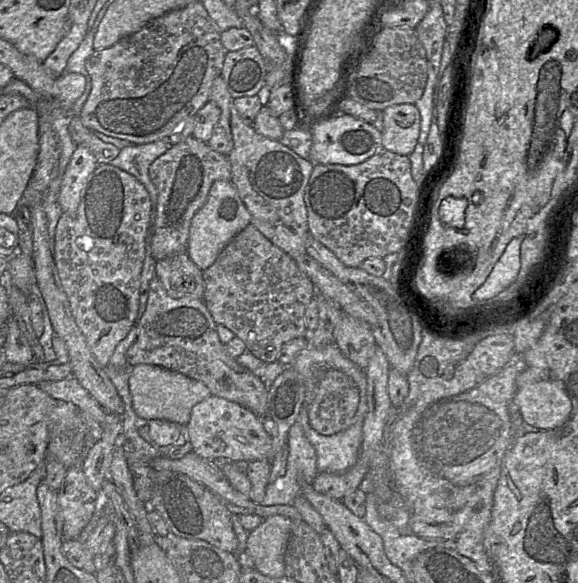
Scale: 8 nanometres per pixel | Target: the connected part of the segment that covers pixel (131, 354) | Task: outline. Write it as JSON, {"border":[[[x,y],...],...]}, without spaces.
{"border":[[[157,276],[150,281],[147,294],[147,305],[138,323],[137,337],[125,354],[127,365],[152,364],[182,373],[205,384],[212,395],[235,402],[260,418],[266,418],[268,387],[227,353],[203,300],[172,298]]]}

